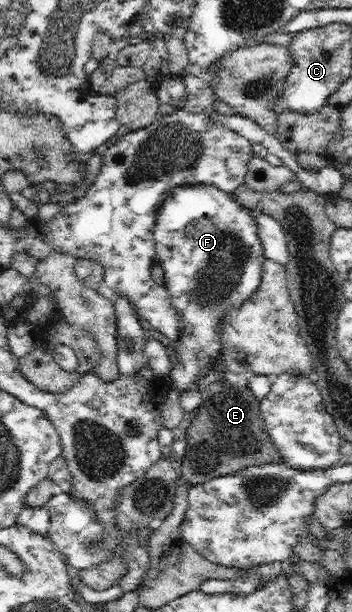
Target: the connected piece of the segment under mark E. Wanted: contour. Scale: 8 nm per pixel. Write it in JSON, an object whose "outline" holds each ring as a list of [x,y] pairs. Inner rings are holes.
{"outline":[[[218,378],[204,385],[201,395],[202,403],[187,430],[188,446],[181,459],[181,481],[196,485],[253,465],[283,461],[260,415],[260,401],[251,394],[248,386],[241,390],[239,386]]]}

